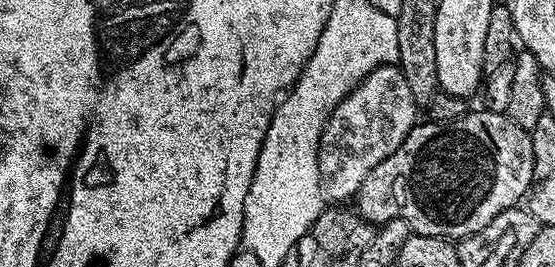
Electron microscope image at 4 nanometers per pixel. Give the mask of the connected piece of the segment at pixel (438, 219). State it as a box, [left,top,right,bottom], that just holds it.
[355,111,535,238]

